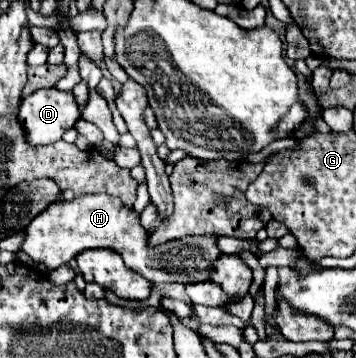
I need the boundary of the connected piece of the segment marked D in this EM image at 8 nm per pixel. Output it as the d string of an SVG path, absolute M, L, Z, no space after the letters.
M57 88L37 90L23 98L19 106L19 120L33 146L61 140L61 136L75 126L77 118L79 108L73 92L61 92Z

